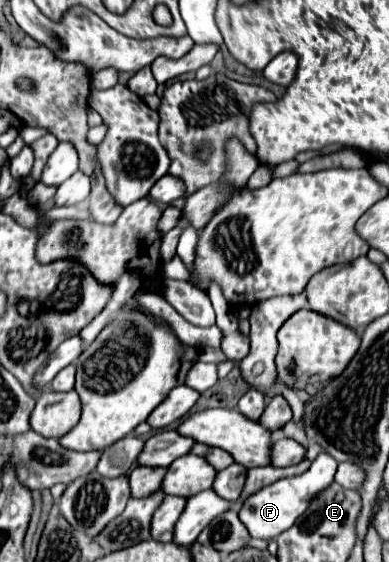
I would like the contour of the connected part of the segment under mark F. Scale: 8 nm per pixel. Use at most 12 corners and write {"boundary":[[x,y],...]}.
{"boundary":[[319,454],[307,472],[245,500],[253,538],[275,540],[331,486],[337,462]]}

